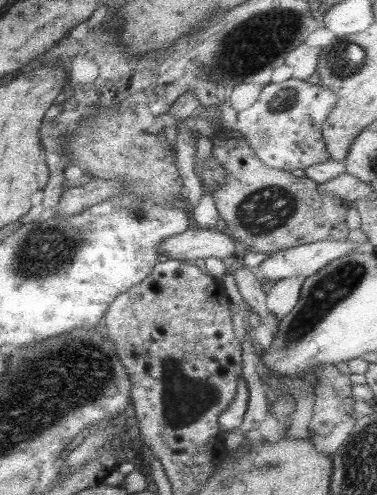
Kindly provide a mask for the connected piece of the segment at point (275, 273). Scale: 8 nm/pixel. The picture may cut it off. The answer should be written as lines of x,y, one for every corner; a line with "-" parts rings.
344,240
319,241
285,250
277,250
259,263
258,274
277,282
294,276
310,276
330,260
338,259
357,248
356,242

